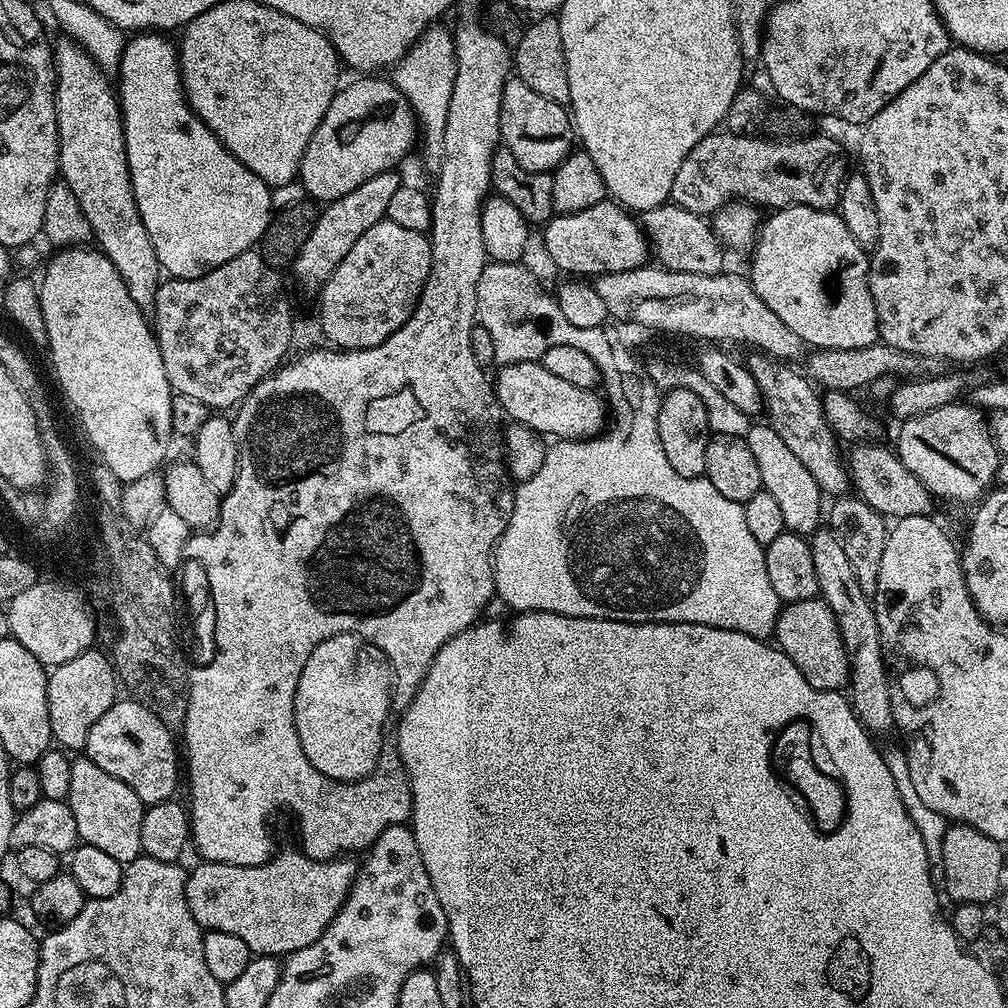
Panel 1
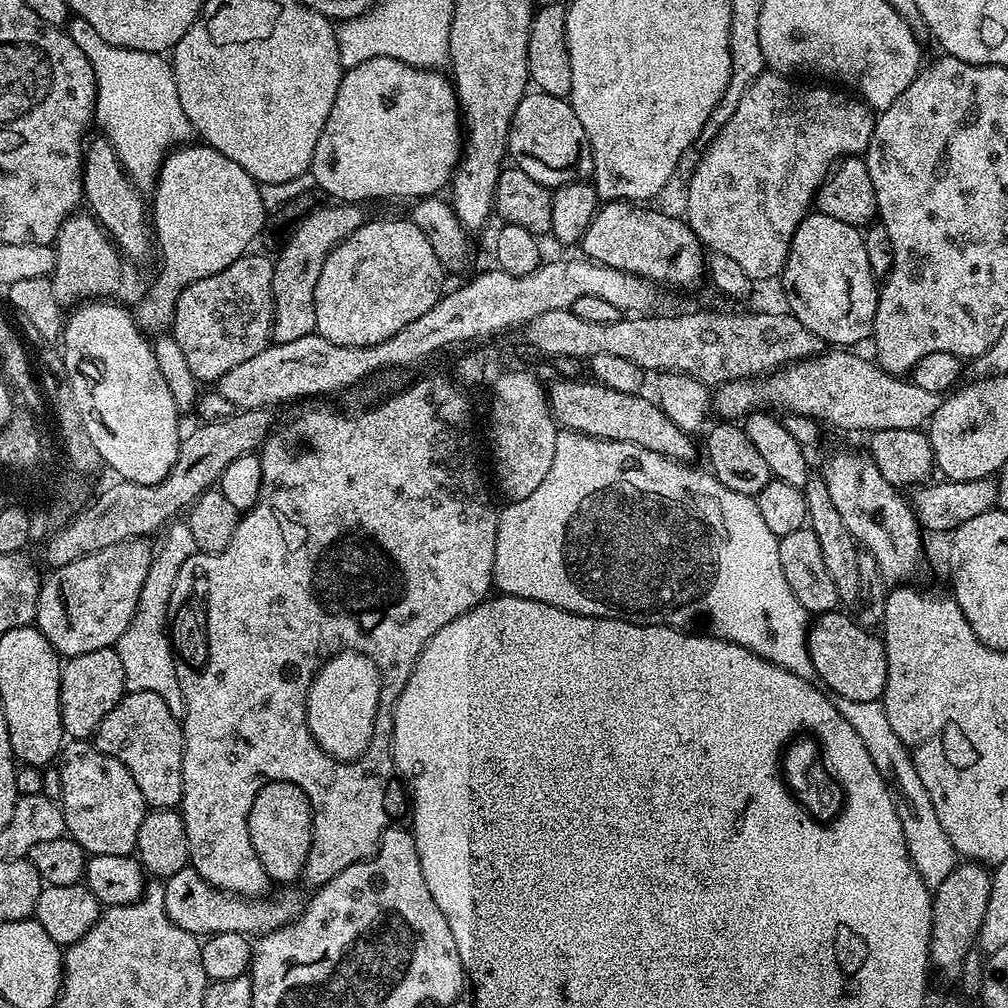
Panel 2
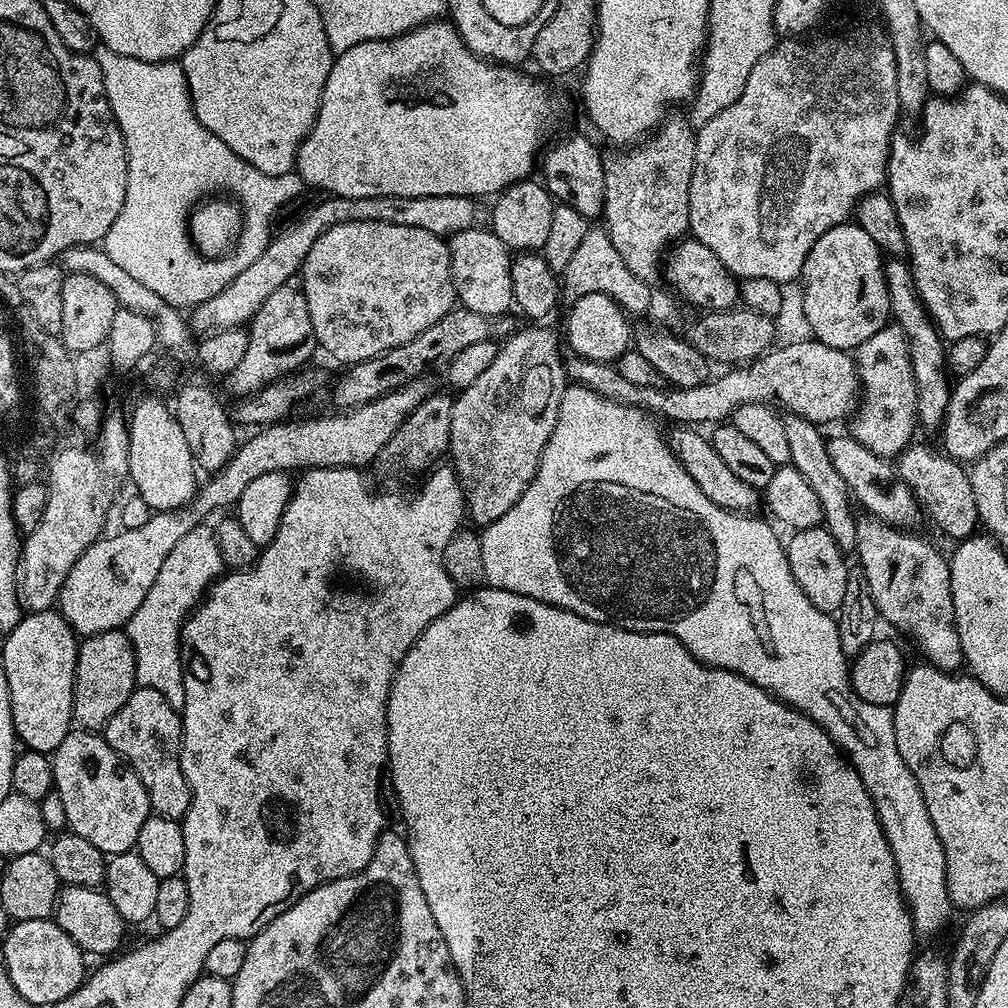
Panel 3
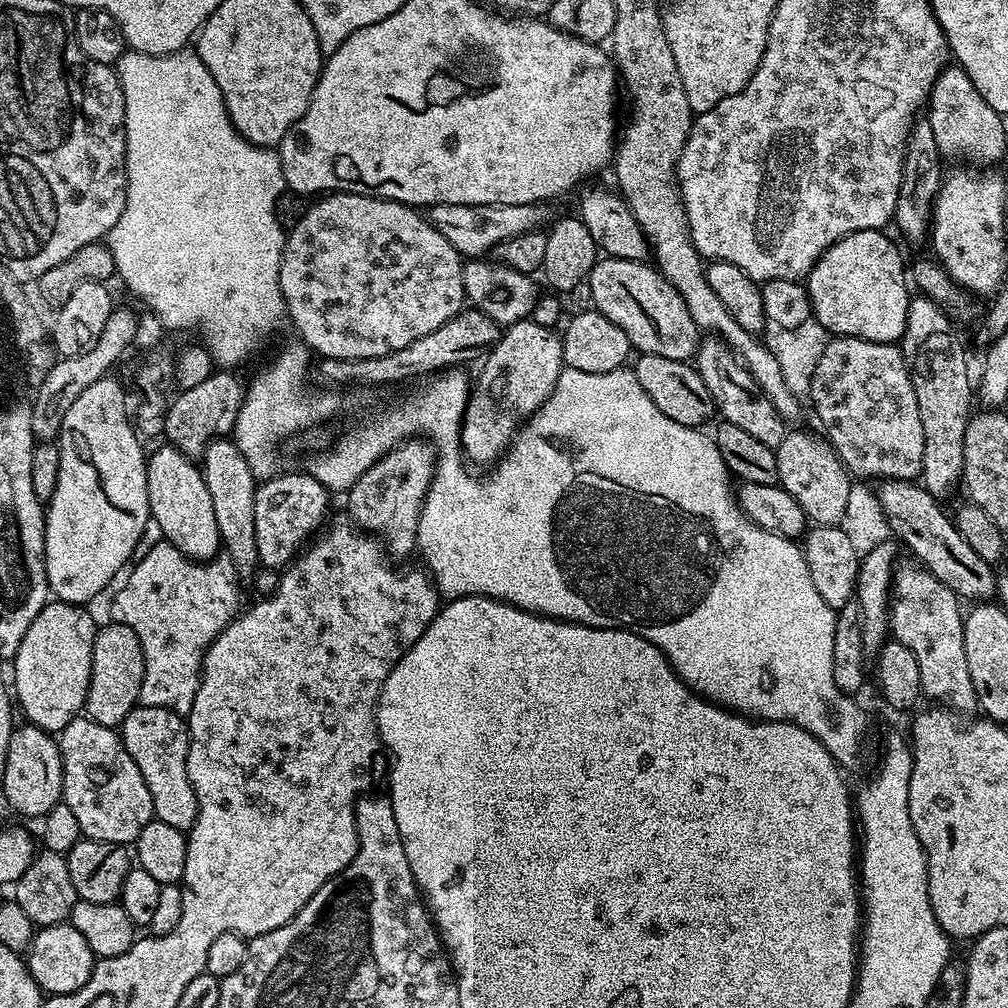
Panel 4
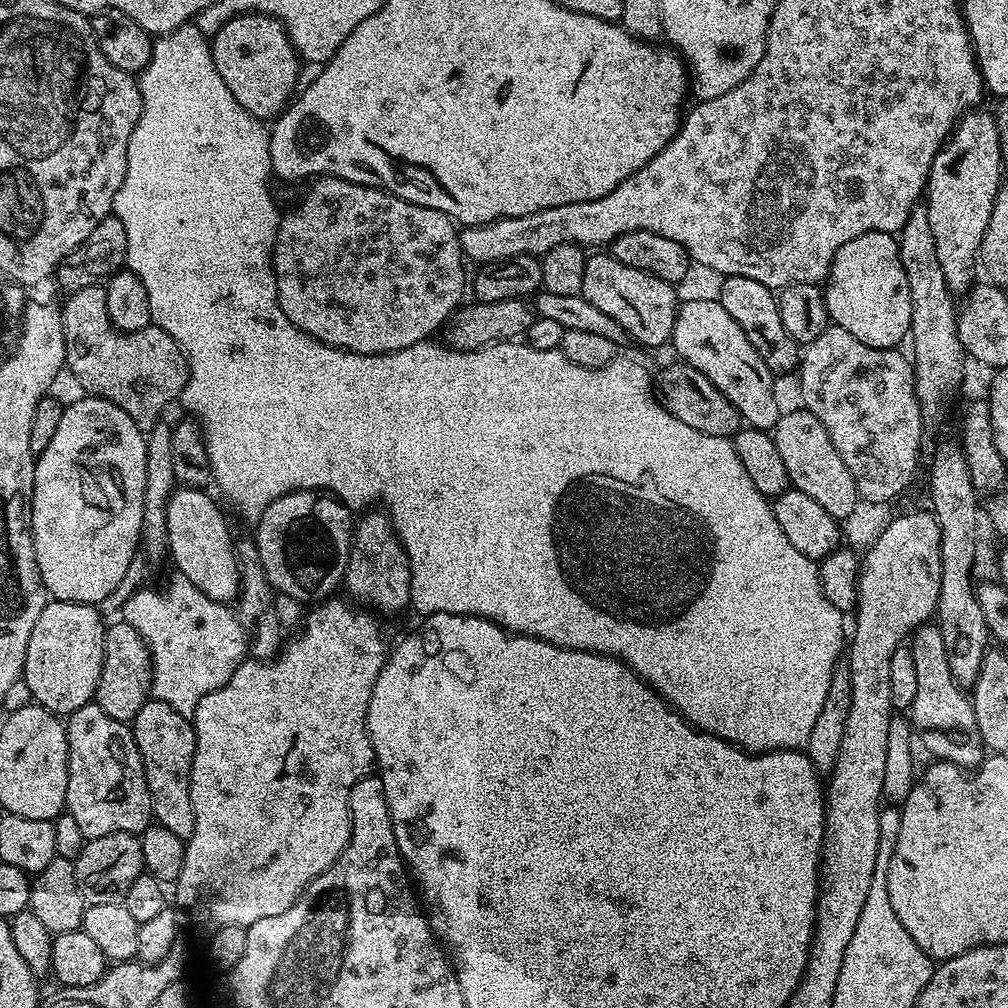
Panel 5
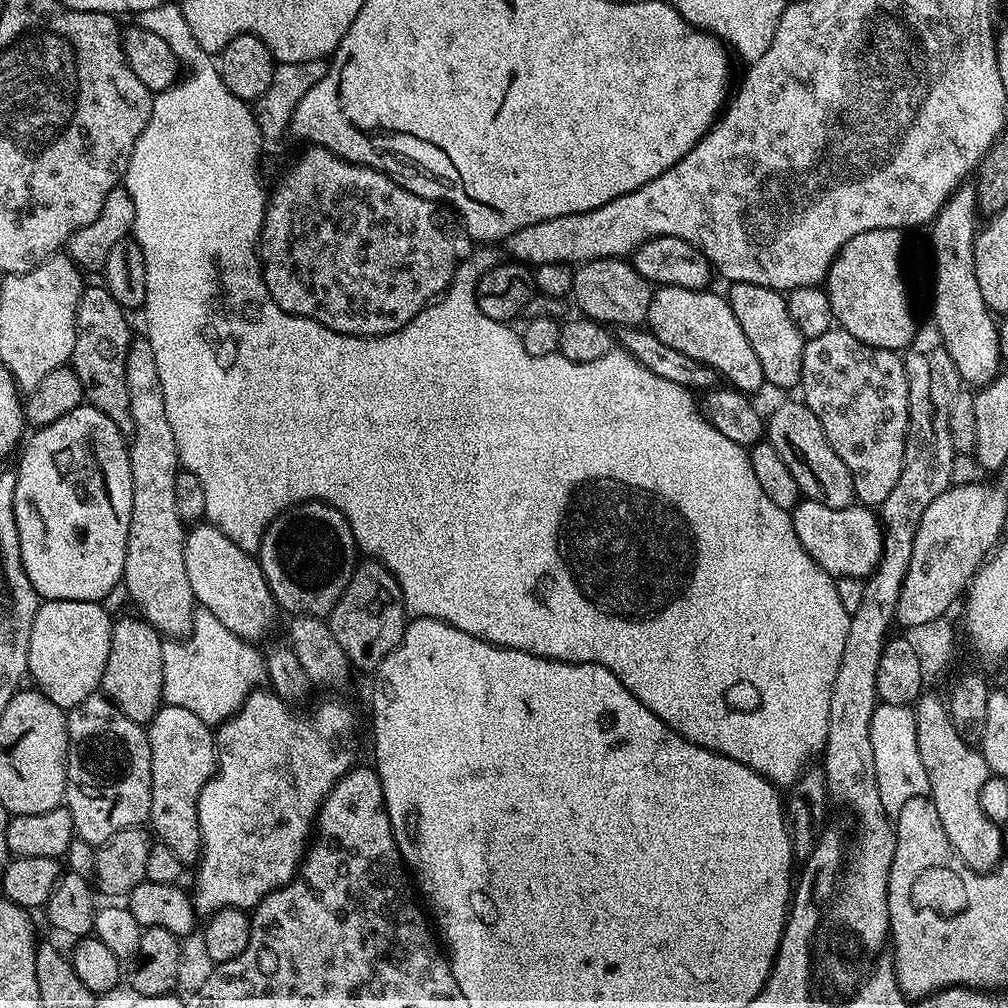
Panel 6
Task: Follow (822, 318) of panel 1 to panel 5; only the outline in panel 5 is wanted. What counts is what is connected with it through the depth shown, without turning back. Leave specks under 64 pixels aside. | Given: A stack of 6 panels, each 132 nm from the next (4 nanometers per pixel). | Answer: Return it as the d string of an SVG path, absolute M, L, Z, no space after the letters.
M867 232L858 238L850 238L850 242L846 242L846 246L842 246L842 250L838 250L838 254L834 254L832 265L828 267L828 278L822 288L824 301L826 302L826 310L828 311L828 319L833 325L842 330L850 330L850 334L854 334L854 338L858 338L858 342L866 342L866 346L874 346L875 348L896 348L899 340L909 335L910 332L910 286L906 286L906 270L902 270L902 258L898 254L898 239L891 232Z

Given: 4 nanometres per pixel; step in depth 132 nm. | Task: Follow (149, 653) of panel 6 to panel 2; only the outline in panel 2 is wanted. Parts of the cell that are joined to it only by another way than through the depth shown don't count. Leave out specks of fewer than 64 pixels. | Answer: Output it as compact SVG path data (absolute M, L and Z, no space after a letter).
M115 647L102 650L90 650L90 654L78 654L69 656L63 661L60 669L60 705L62 706L62 726L65 737L74 740L88 740L95 737L96 727L118 706L118 702L126 695L124 686L124 671L122 670L122 658L118 658Z

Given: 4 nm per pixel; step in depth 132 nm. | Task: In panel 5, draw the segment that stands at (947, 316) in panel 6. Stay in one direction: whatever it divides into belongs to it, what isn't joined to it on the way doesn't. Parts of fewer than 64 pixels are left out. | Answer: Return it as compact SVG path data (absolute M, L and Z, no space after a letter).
M980 111L966 112L960 117L938 150L926 185L926 207L934 233L934 247L938 249L938 262L946 276L946 286L953 294L967 293L974 283L972 267L977 267L982 238L986 226L990 226L994 198L1002 179L996 117L991 111Z

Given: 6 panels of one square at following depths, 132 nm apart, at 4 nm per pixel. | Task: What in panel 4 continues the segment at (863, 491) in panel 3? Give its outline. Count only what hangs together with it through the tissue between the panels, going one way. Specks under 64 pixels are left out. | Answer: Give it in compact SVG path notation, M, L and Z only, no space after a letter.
M906 480L881 481L876 488L879 502L888 520L889 531L898 536L905 546L915 555L913 556L923 567L942 581L947 588L951 589L958 598L972 600L970 602L988 602L996 595L997 573L993 571L993 565L984 558L979 557L970 544L962 538L955 521L944 512L937 497L926 491L923 485Z

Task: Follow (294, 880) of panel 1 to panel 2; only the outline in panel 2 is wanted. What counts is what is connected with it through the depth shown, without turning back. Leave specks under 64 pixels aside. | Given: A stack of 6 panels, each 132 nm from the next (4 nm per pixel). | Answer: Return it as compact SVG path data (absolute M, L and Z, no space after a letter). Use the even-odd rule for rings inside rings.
M271 780L270 783L263 784L250 806L248 831L252 833L252 844L256 848L258 858L264 863L269 881L281 880L282 883L288 884L291 880L301 879L312 841L312 807L299 786L294 782L281 780ZM190 866L169 876L163 885L166 914L170 922L174 922L174 926L182 926L182 930L197 938L207 938L223 932L259 938L267 932L286 926L302 911L302 899L296 892L280 892L277 896L269 895L267 898L236 896L232 892L221 892L219 888L210 886L210 882L203 880Z

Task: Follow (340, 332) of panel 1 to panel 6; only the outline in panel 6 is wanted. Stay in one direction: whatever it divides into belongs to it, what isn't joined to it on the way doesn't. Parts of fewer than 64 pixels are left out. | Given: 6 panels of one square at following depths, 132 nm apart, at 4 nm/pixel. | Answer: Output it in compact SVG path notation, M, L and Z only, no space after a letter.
M308 146L305 149L305 152L293 162L292 169L289 172L287 169L280 179L275 181L273 188L276 189L273 192L271 189L264 205L264 221L260 231L258 255L264 281L274 302L278 302L278 306L290 314L305 316L318 321L330 330L351 336L385 336L402 330L422 309L443 296L454 278L456 268L462 259L462 253L460 253L462 224L457 213L443 203L428 200L419 191L411 192L410 189L404 188L405 185L401 182L390 182L390 178L378 174L375 166L352 164L349 160L343 160L338 154L319 146Z

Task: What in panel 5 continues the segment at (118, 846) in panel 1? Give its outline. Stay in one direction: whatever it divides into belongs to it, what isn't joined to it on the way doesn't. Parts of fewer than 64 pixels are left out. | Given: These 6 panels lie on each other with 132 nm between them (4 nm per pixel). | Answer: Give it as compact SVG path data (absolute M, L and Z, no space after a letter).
M94 702L82 706L66 720L68 733L68 789L66 811L78 822L78 827L88 840L93 840L115 832L131 832L140 834L153 823L150 790L146 786L146 774L142 766L142 754L138 754L138 746L134 742L131 727L118 718L110 718L106 710L102 710Z

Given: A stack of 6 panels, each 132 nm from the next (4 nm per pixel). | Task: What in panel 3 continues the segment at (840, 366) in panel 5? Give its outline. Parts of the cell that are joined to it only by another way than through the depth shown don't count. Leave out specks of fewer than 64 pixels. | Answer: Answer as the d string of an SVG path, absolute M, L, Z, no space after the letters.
M889 322L878 334L866 338L854 350L859 403L851 417L850 435L876 455L885 458L899 457L913 443L918 429L916 415L916 383L908 353L908 338L899 324Z

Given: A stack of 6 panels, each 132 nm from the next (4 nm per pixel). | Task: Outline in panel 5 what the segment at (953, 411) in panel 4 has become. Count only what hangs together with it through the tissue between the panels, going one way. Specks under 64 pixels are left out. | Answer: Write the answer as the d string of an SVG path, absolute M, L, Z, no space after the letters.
M955 439L944 440L936 448L932 456L932 465L928 468L928 496L932 499L930 511L936 517L940 531L940 589L938 590L938 606L935 623L942 634L942 642L946 645L946 662L950 662L950 672L954 674L961 688L968 690L976 683L978 670L982 670L982 658L990 650L990 637L983 617L982 607L976 597L976 587L972 567L974 566L975 538L974 521L982 509L974 482L970 478L968 463L964 457L964 449Z

